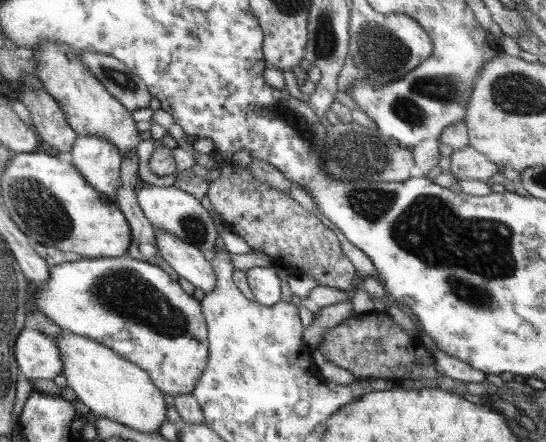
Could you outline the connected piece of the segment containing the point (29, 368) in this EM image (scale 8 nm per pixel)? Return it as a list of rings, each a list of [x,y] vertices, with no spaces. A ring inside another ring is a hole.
[[[24,328],[16,340],[16,361],[30,381],[53,380],[63,371],[63,358],[55,338],[30,328]]]

